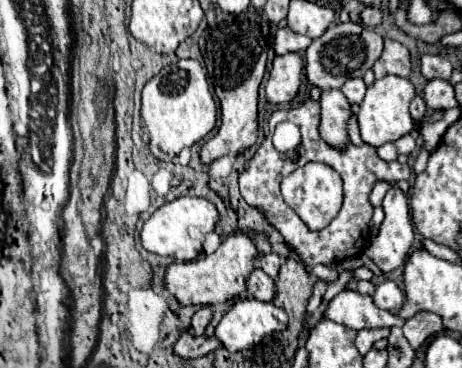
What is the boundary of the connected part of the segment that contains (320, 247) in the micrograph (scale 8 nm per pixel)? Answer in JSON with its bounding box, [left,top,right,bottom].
[240,101,412,269]

